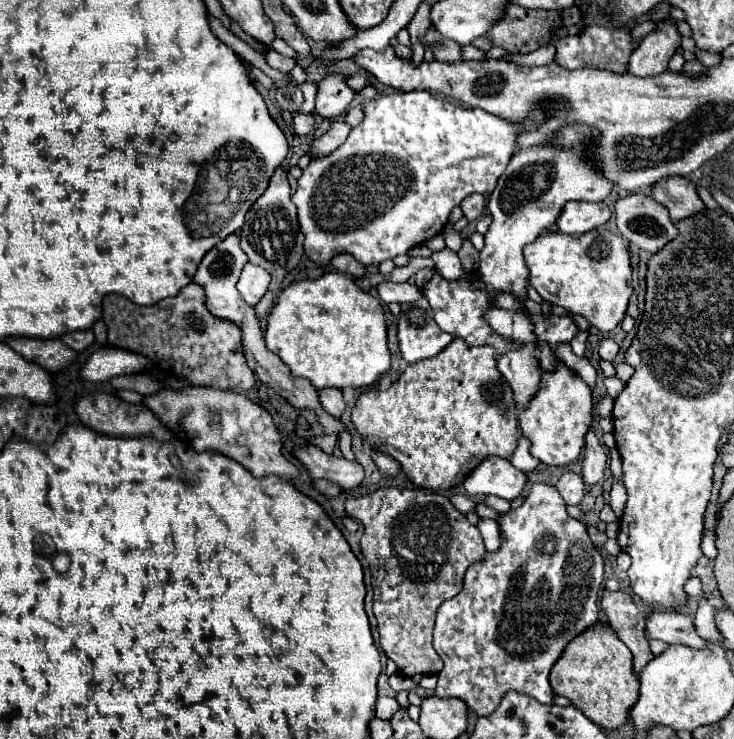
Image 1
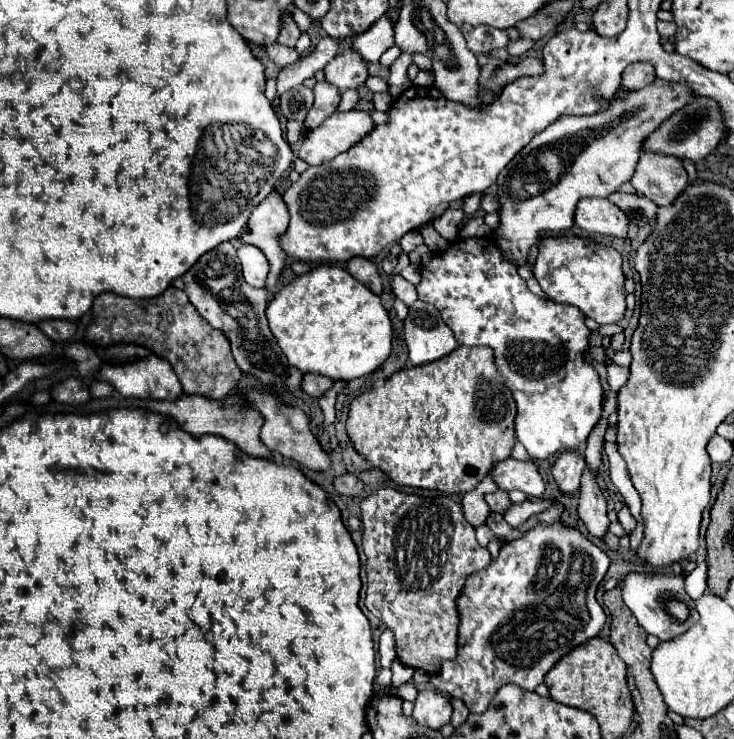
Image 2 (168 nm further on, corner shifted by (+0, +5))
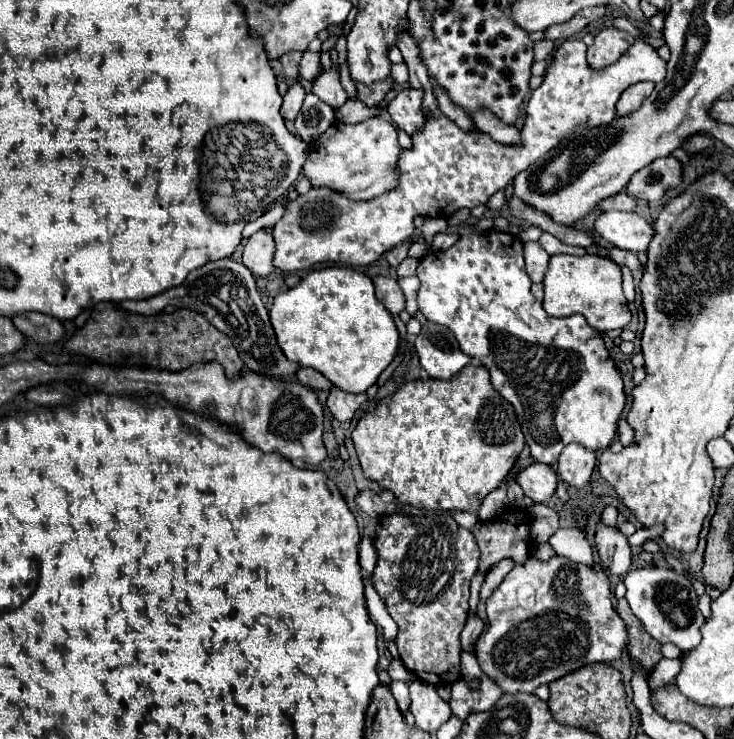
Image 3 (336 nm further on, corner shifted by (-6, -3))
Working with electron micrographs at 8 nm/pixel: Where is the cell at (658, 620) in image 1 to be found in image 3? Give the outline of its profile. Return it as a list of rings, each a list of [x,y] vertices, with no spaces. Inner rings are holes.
[[[644,567],[628,571],[624,585],[632,613],[644,623],[646,631],[656,641],[674,643],[686,653],[700,643],[700,627],[704,625],[704,617],[698,609],[698,597],[688,575],[680,575],[670,567]]]

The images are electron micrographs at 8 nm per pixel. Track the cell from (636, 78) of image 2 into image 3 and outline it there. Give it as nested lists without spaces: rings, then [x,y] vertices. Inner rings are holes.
[[[638,83],[638,85],[628,87],[624,91],[624,95],[620,97],[618,105],[616,105],[618,107],[618,117],[624,117],[628,113],[634,113],[642,105],[642,101],[646,97],[650,97],[652,89],[654,89],[654,83]]]

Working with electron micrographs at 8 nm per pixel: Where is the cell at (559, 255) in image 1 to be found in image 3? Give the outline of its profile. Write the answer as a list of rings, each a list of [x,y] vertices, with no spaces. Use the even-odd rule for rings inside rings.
[[[552,255],[546,277],[544,277],[544,309],[552,317],[570,317],[580,313],[586,317],[588,325],[596,331],[606,333],[610,329],[622,329],[630,323],[628,301],[622,293],[622,271],[620,267],[600,255]]]

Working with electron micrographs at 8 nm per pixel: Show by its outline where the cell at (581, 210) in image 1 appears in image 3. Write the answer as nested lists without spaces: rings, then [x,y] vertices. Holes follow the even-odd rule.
[[[622,211],[602,213],[594,223],[594,231],[614,247],[628,249],[632,253],[646,251],[656,233],[654,227],[640,215]]]

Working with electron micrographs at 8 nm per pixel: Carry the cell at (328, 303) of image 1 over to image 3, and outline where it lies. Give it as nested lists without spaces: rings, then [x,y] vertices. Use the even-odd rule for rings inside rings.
[[[326,267],[312,271],[300,283],[276,295],[270,323],[284,355],[300,367],[320,371],[334,387],[364,393],[392,363],[400,333],[392,315],[374,295],[374,283],[352,267]]]

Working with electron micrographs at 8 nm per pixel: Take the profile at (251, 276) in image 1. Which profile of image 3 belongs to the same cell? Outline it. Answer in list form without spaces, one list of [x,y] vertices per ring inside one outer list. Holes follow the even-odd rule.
[[[260,229],[246,241],[242,263],[252,271],[254,277],[270,277],[274,271],[272,257],[274,257],[274,237],[270,231]]]

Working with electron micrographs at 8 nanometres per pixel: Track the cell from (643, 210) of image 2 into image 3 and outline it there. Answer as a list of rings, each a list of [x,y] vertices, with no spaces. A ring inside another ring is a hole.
[[[620,191],[616,197],[608,197],[606,201],[602,201],[600,205],[598,205],[602,211],[610,211],[610,209],[614,209],[614,211],[634,211],[634,207],[636,207],[636,201],[628,195],[628,193],[624,193],[624,191]]]

